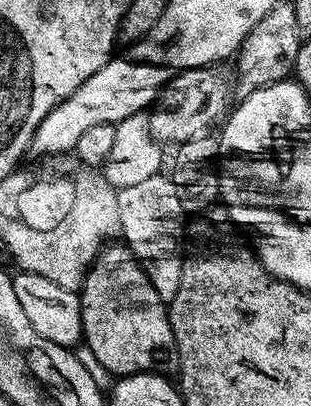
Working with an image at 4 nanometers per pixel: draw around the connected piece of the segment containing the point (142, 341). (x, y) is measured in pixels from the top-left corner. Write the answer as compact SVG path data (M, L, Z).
M110 242L99 251L98 259L94 261L80 285L80 299L85 347L90 348L96 360L111 377L119 378L140 372L170 374L177 369L178 351L170 325L167 301L162 300L160 294L156 294L146 272L125 243Z

